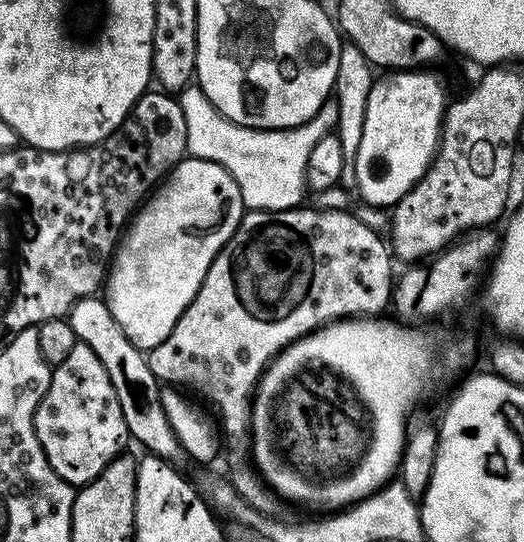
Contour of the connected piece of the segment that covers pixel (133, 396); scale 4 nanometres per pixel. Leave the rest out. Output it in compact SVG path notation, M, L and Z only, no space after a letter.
M93 296L78 300L67 312L70 328L74 328L74 336L81 346L88 346L98 360L102 360L102 368L106 368L106 376L110 376L110 384L114 384L114 396L118 396L118 405L122 408L122 420L126 420L126 428L133 439L136 438L145 446L149 455L165 460L177 460L185 457L185 450L175 435L170 421L163 411L160 394L162 383L150 372L150 364L145 351L140 350L122 332L118 320L114 320L114 312L110 312L107 301L103 297Z

